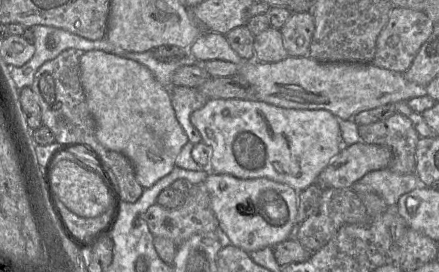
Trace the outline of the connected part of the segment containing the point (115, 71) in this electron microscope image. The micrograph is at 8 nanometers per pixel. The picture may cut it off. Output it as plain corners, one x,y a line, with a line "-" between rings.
102,50
85,51
80,57
80,81
86,102
96,122
96,138
106,148
126,156
133,165
135,177
144,188
152,187
169,174
188,137
178,122
169,96
169,89
162,86
144,65

